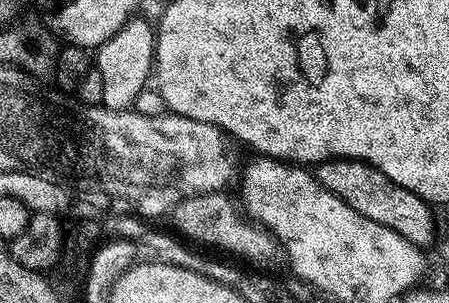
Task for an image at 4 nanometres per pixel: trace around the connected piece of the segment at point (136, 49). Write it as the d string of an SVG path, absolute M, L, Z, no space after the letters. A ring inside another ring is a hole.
M141 17L128 20L114 37L106 40L97 48L94 63L102 73L103 101L101 106L111 111L131 110L137 101L138 93L149 84L155 60L155 32L153 24Z

